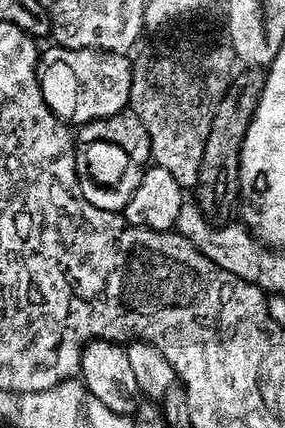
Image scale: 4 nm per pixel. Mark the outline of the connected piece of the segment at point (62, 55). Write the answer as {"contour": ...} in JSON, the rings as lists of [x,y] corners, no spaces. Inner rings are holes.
{"contour":[[[54,44],[50,48],[54,58],[50,58],[50,53],[43,49],[38,59],[38,86],[48,108],[59,120],[67,124],[81,124],[127,109],[132,84],[132,62],[127,55],[97,50],[71,50],[66,54],[66,47]],[[50,62],[58,62],[58,66],[54,66],[54,74],[50,74]]]}

